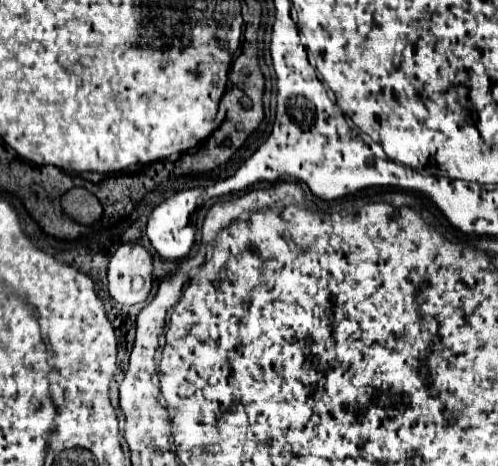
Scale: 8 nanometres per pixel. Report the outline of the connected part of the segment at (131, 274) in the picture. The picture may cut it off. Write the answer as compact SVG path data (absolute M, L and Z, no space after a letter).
M123 244L109 262L107 288L115 302L145 302L151 292L153 258L139 244Z

